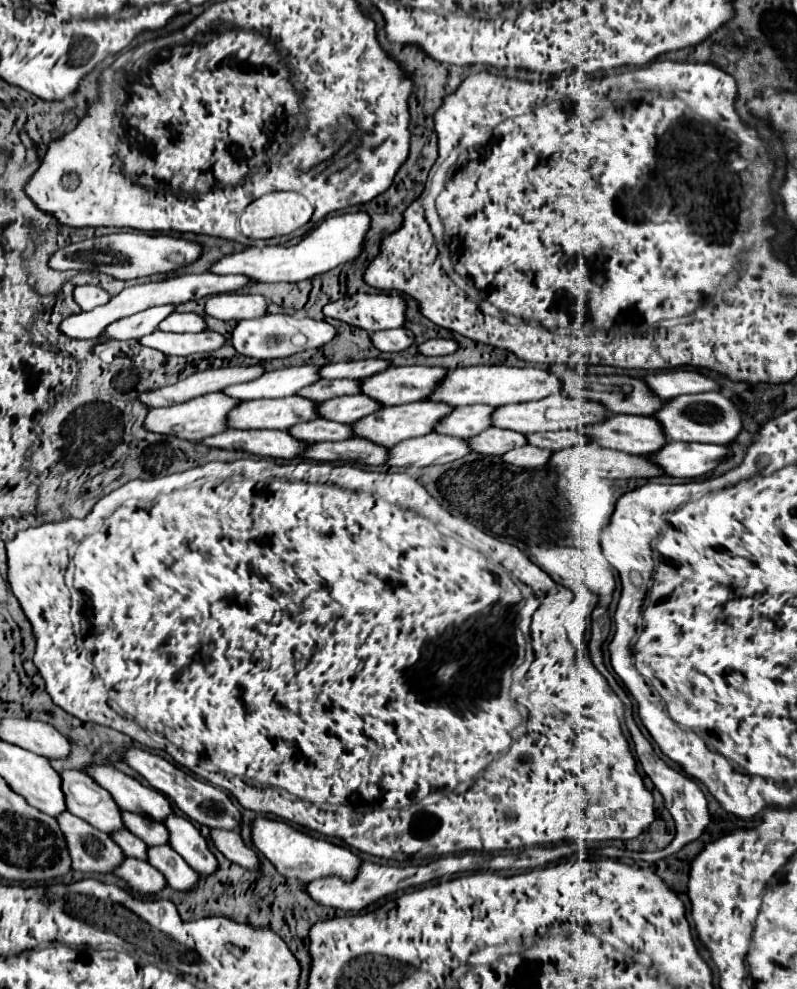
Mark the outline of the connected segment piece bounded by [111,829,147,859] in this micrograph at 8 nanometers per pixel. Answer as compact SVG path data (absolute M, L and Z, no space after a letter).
M119 829L119 833L113 833L111 837L115 837L115 841L117 841L117 845L121 845L121 849L123 849L123 853L127 855L127 857L135 857L135 859L147 859L147 845L139 839L139 837L135 837L133 833L129 833L127 829Z

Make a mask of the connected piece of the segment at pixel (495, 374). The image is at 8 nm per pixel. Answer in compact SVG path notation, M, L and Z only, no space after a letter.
M475 365L475 367L461 367L453 369L447 373L447 379L439 383L439 389L431 393L431 401L439 401L451 407L459 405L491 405L491 407L501 407L509 403L525 403L525 401L535 401L543 399L547 395L553 395L561 391L561 381L543 369L537 367L507 367L507 365Z

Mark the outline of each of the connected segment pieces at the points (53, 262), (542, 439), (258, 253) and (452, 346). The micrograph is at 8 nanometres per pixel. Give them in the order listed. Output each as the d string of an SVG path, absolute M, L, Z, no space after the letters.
M113 233L113 235L95 237L95 239L83 239L83 241L69 243L57 249L49 257L49 267L55 271L67 271L67 269L99 271L115 279L129 281L129 279L137 279L145 275L175 271L179 267L193 263L199 255L201 255L201 245L185 241L181 237L147 235L147 233Z
M547 431L547 433L527 433L527 443L539 449L549 449L549 451L559 451L565 447L573 447L577 443L585 443L585 439L573 431Z
M343 213L327 217L319 227L315 227L303 241L291 247L249 247L239 253L231 253L215 261L209 273L215 275L245 275L251 281L303 281L315 275L327 273L333 267L355 259L363 249L363 239L369 229L369 215L367 213Z
M429 339L421 345L417 345L417 351L421 355L449 355L449 353L457 351L457 343L449 341L449 339Z

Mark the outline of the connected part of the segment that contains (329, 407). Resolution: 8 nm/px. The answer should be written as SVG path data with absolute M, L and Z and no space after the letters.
M357 393L357 395L335 397L319 403L319 417L331 419L337 423L351 423L351 421L359 421L365 415L371 415L379 407L381 405L377 401L369 399L363 393Z

